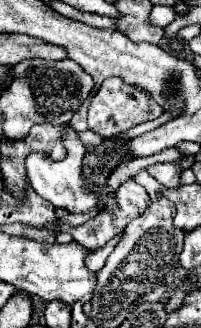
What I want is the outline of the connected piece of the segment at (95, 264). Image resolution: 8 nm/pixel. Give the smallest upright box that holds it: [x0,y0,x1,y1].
[86,232,124,272]

